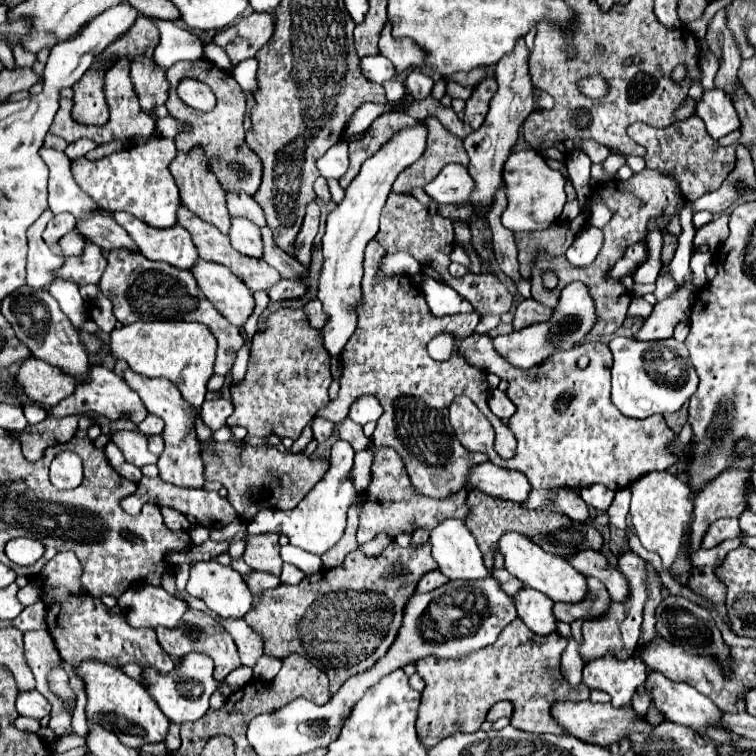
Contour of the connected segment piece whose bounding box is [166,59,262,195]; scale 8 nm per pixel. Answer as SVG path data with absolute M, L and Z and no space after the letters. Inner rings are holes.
M198 59L192 63L184 63L184 61L174 63L168 69L168 81L170 81L170 99L168 99L166 107L174 119L178 119L182 125L190 125L190 133L176 135L178 151L186 153L194 147L200 147L206 155L208 167L218 177L224 191L230 191L230 193L244 191L248 195L254 195L260 187L262 163L260 163L260 157L244 141L242 121L244 121L244 113L246 113L246 99L244 99L242 87L236 83L236 79L228 71L218 69L212 61ZM182 79L196 79L196 81L206 83L212 89L212 93L216 95L216 107L210 113L190 109L176 93L176 87Z

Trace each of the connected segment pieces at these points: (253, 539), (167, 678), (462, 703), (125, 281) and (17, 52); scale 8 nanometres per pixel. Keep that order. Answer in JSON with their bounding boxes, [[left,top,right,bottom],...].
[[244,533,282,575],[142,653,222,723],[416,619,590,747],[100,249,244,377],[12,47,36,67]]

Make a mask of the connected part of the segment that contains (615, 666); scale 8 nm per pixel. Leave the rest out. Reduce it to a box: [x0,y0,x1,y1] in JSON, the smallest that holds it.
[582,655,646,707]

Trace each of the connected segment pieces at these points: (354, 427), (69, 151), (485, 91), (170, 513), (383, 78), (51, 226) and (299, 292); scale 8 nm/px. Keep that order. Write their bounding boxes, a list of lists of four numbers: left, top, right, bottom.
[[338,419,368,451],[64,139,98,159],[464,79,498,129],[162,507,190,531],[362,55,396,85],[44,213,76,245],[268,279,304,303]]

